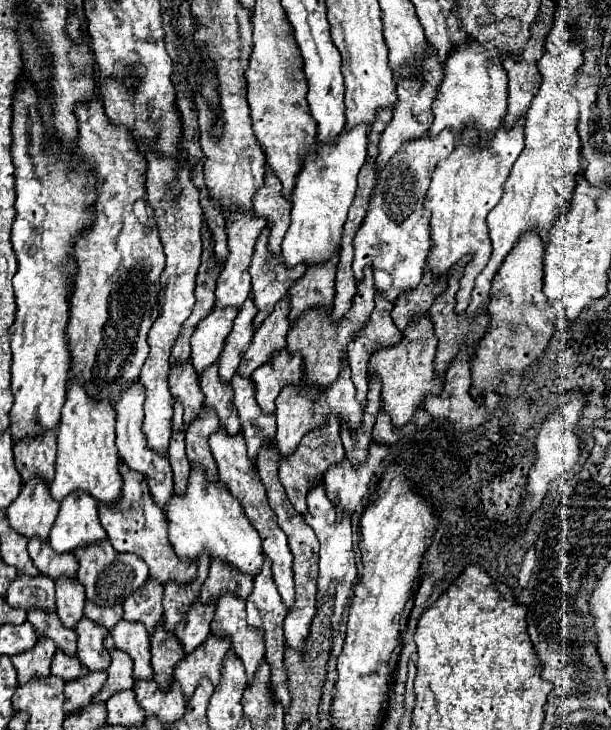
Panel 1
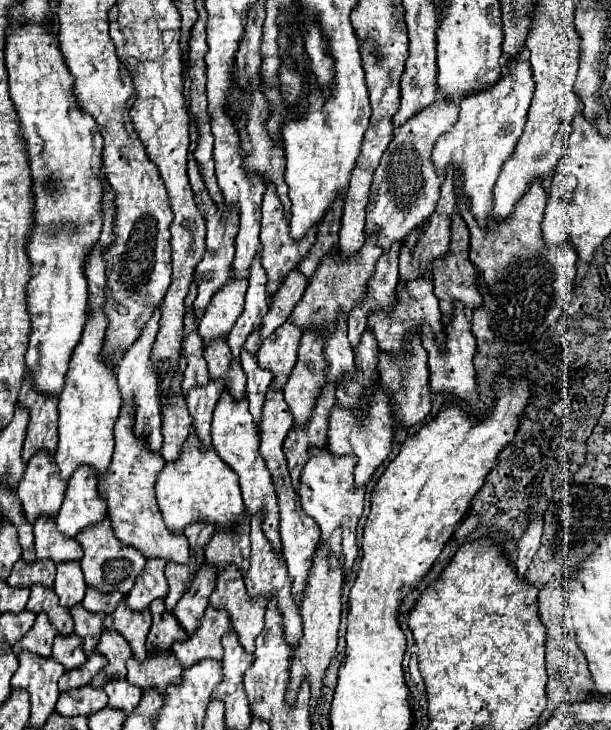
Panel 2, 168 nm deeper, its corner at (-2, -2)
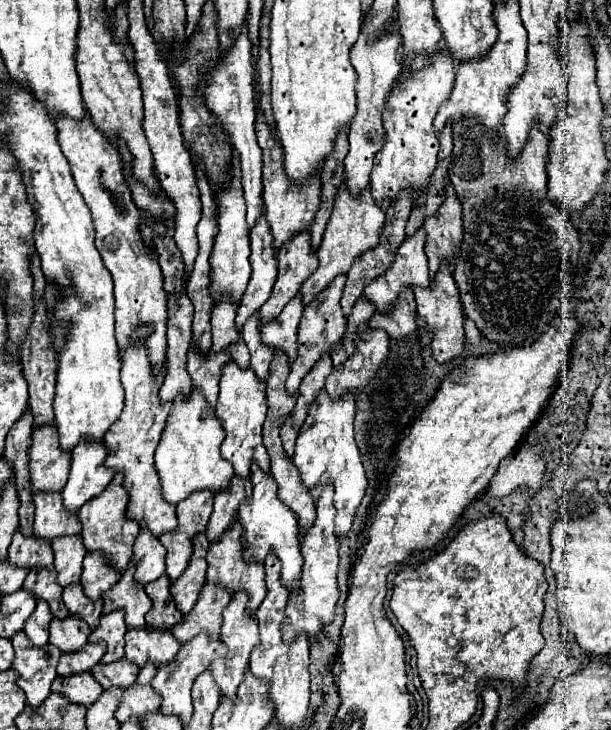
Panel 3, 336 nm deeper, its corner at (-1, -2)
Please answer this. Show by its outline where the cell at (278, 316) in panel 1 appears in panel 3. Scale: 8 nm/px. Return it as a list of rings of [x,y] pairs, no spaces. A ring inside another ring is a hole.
[[[305,231],[305,235],[297,235],[293,243],[285,243],[285,247],[277,253],[277,261],[279,275],[271,297],[259,309],[261,323],[277,317],[289,299],[299,293],[301,283],[317,269],[317,255],[315,251],[309,251],[309,231]]]

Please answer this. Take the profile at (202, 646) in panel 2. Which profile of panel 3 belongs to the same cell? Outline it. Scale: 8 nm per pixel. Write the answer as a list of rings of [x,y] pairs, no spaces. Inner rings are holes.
[[[205,583],[201,589],[201,595],[197,599],[197,605],[189,615],[183,617],[177,627],[173,627],[173,635],[187,643],[191,637],[195,637],[199,631],[207,631],[209,635],[217,637],[221,627],[221,613],[229,605],[231,595],[225,591],[225,587],[213,587],[213,583]]]

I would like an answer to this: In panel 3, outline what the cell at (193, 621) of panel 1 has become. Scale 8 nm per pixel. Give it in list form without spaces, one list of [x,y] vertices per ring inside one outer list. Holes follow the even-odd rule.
[[[197,533],[193,537],[193,555],[189,559],[189,567],[185,571],[185,575],[181,575],[181,579],[177,579],[177,583],[171,585],[171,595],[175,599],[177,609],[187,615],[193,605],[197,603],[199,591],[205,583],[205,571],[207,571],[207,555],[209,549],[209,539],[205,533]]]

